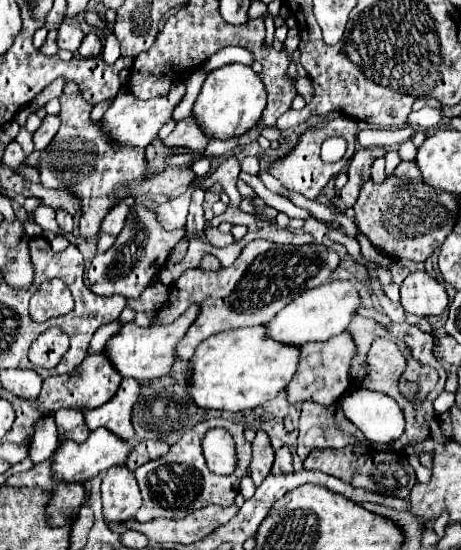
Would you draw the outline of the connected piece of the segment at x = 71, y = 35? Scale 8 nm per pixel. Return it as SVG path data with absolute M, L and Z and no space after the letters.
M63 22L63 24L59 26L59 38L57 38L59 48L69 50L69 52L77 52L77 50L79 50L79 46L81 46L83 36L85 36L85 32L83 32L81 28L71 26L71 24Z

